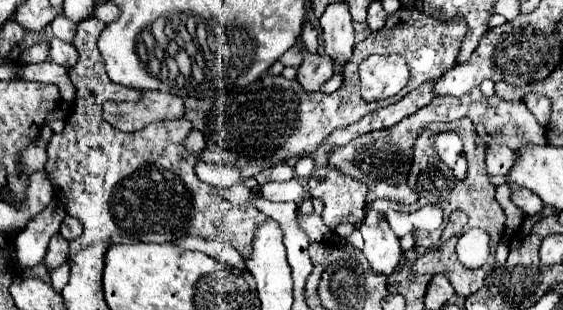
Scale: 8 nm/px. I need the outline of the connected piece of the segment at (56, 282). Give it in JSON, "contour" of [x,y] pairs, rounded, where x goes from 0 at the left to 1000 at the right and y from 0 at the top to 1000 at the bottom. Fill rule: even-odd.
{"contour":[[[110,855],[110,861],[96,868],[89,887],[92,887],[92,894],[89,894],[89,900],[92,900],[92,926],[96,926],[99,939],[110,939],[114,919],[121,913],[121,855]]]}

